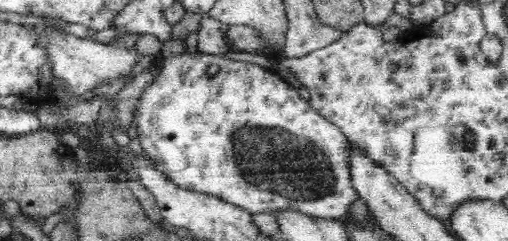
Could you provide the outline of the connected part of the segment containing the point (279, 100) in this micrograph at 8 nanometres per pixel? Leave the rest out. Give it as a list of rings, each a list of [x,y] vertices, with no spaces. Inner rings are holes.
[[[185,49],[177,55],[162,55],[158,58],[157,56],[145,61],[146,65],[155,66],[157,75],[153,77],[153,81],[145,87],[145,91],[137,99],[137,111],[133,113],[133,125],[137,131],[136,135],[139,135],[142,151],[148,155],[154,168],[162,173],[175,188],[218,197],[218,199],[237,205],[253,215],[275,213],[275,211],[297,211],[305,216],[342,221],[349,216],[349,213],[353,211],[355,201],[359,201],[359,192],[354,188],[351,178],[351,143],[336,125],[327,121],[312,108],[309,102],[303,100],[293,85],[284,81],[281,75],[269,71],[269,68],[246,61],[225,59],[219,54],[203,53],[199,50],[190,53]]]

